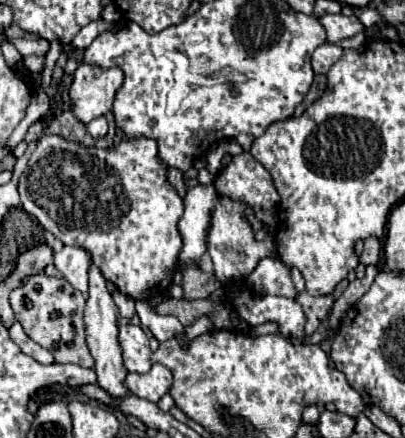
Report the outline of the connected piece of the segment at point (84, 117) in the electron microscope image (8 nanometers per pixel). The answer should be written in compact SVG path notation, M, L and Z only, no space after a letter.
M81 63L69 85L71 111L81 123L89 123L95 117L111 111L117 89L123 85L123 71L119 67L101 69Z

